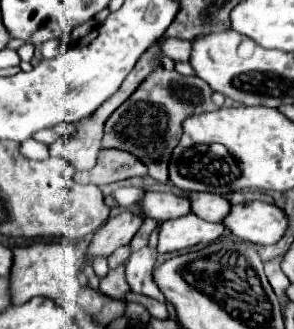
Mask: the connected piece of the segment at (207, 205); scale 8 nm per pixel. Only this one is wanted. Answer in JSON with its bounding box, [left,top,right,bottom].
[189,194,231,222]

